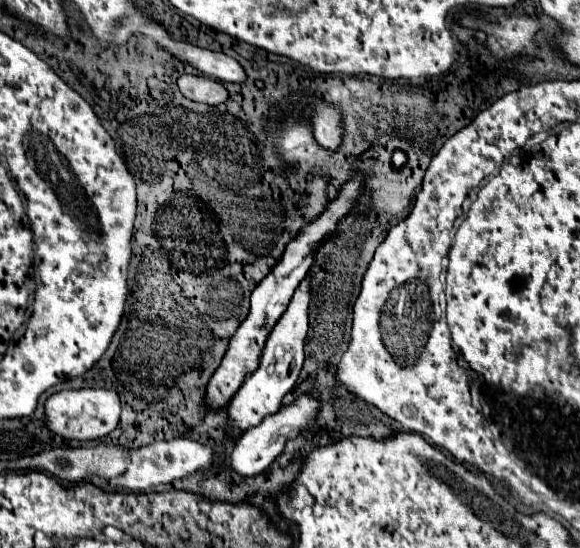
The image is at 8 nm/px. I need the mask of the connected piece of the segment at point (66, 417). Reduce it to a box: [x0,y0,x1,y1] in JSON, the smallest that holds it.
[45,388,121,440]

